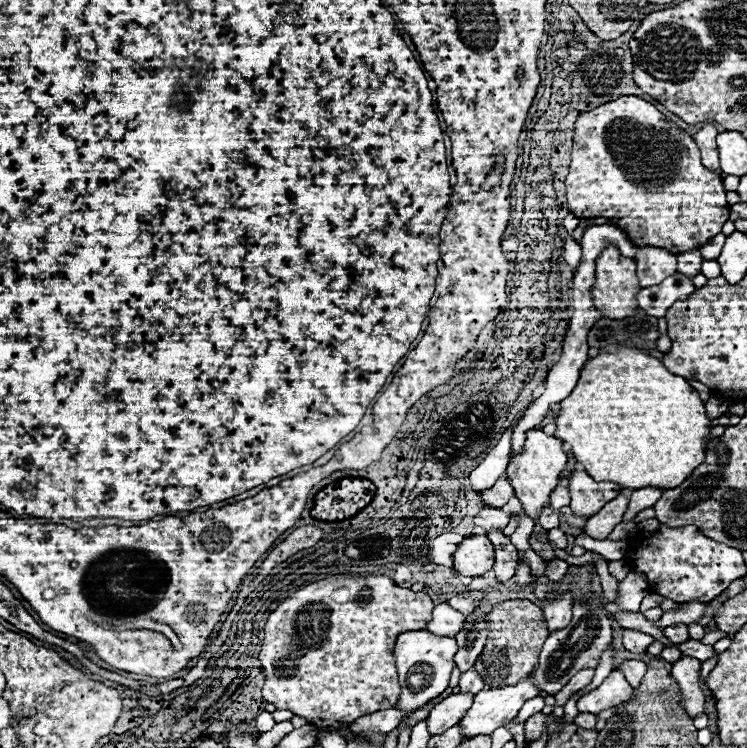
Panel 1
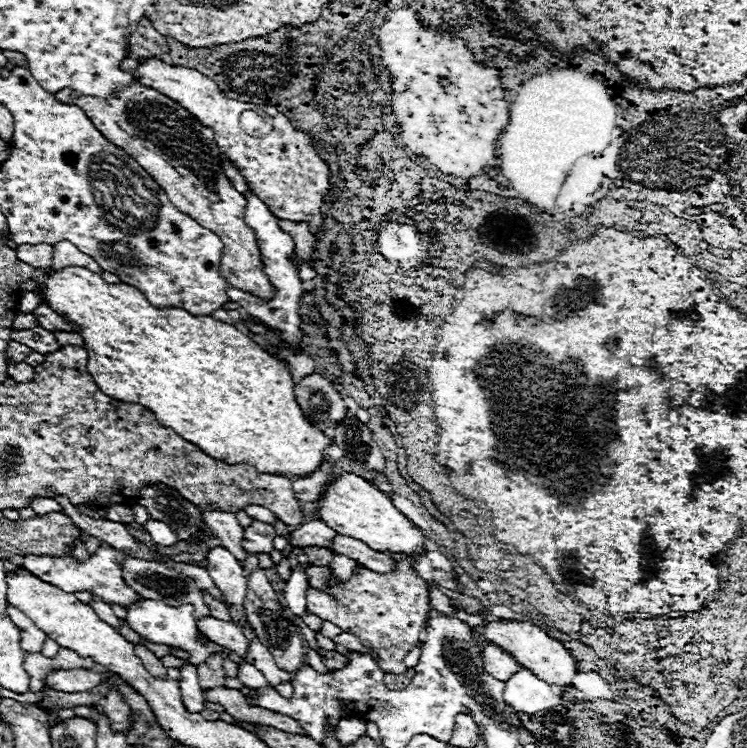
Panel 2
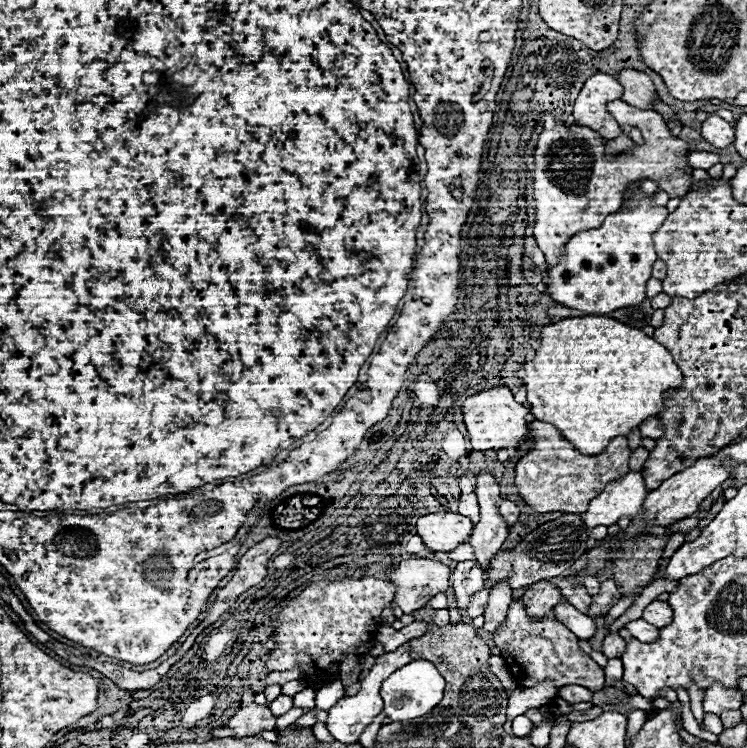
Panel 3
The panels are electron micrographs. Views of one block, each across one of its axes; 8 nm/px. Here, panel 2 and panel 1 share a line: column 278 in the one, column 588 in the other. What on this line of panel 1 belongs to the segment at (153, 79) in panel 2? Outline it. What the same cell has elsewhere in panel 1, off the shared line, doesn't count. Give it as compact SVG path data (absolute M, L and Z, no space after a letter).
M622 96L578 118L568 174L568 206L576 218L608 218L638 248L654 246L674 254L706 244L722 230L730 212L722 178L702 166L696 142L638 96Z

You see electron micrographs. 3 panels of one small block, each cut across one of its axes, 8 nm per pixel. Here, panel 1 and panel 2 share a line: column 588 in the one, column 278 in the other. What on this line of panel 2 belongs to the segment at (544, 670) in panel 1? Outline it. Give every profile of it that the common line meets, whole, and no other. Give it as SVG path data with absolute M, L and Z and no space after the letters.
M258 568L248 576L248 590L246 590L246 598L244 598L244 606L246 606L246 616L248 622L252 624L252 628L256 630L258 638L262 640L262 644L266 644L266 648L270 650L270 654L274 656L274 662L278 668L286 670L286 672L296 672L304 662L306 662L306 652L302 646L302 638L300 638L300 630L298 626L294 626L286 616L284 616L284 608L278 602L278 596L270 584L270 580L266 578L264 570Z

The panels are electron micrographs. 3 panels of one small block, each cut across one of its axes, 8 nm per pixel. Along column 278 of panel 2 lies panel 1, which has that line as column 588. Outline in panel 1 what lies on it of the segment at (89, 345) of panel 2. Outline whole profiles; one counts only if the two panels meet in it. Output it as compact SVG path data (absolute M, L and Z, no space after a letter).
M620 346L616 354L604 352L584 364L576 388L560 402L556 438L572 446L574 458L598 482L616 482L632 490L646 486L670 490L682 484L704 462L708 434L712 430L710 424L712 420L706 416L704 402L686 378L668 372L660 360L638 348Z

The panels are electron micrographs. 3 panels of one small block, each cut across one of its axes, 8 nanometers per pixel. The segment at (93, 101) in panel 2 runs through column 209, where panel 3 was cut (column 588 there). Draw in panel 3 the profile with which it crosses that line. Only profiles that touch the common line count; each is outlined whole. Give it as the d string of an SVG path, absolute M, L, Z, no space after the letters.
M612 100L606 108L626 134L638 128L644 142L636 144L628 154L606 154L606 140L598 132L580 124L566 126L564 122L556 122L552 130L544 128L538 136L534 148L534 238L548 264L556 264L556 256L560 256L560 248L568 236L600 226L608 212L616 212L628 184L650 178L670 198L682 198L690 190L692 176L684 170L688 166L688 144L672 136L658 112L628 106L622 100Z

